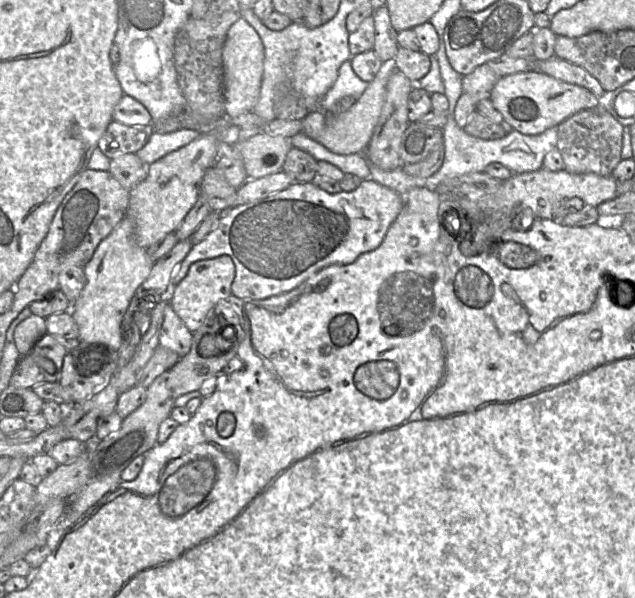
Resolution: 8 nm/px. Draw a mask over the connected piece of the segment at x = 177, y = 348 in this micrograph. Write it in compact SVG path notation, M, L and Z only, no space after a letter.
M170 302L164 311L164 320L159 336L160 346L176 352L180 358L186 356L193 342L193 333L175 313Z

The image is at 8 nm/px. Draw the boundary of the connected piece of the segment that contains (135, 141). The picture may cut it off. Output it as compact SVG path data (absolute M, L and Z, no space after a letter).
M111 121L98 141L97 148L112 160L143 148L153 133L152 125L127 126Z

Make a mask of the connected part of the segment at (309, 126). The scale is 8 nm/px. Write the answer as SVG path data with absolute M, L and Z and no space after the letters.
M394 61L393 63L383 63L375 78L368 83L363 94L350 109L334 118L330 118L328 122L325 120L324 112L311 112L302 119L301 132L334 154L363 154L377 125L386 98L387 83L395 69Z

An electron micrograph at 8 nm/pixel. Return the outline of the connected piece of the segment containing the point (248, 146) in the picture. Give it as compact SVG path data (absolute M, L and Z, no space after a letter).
M258 134L232 145L243 160L248 180L260 179L282 171L292 144L291 138Z

